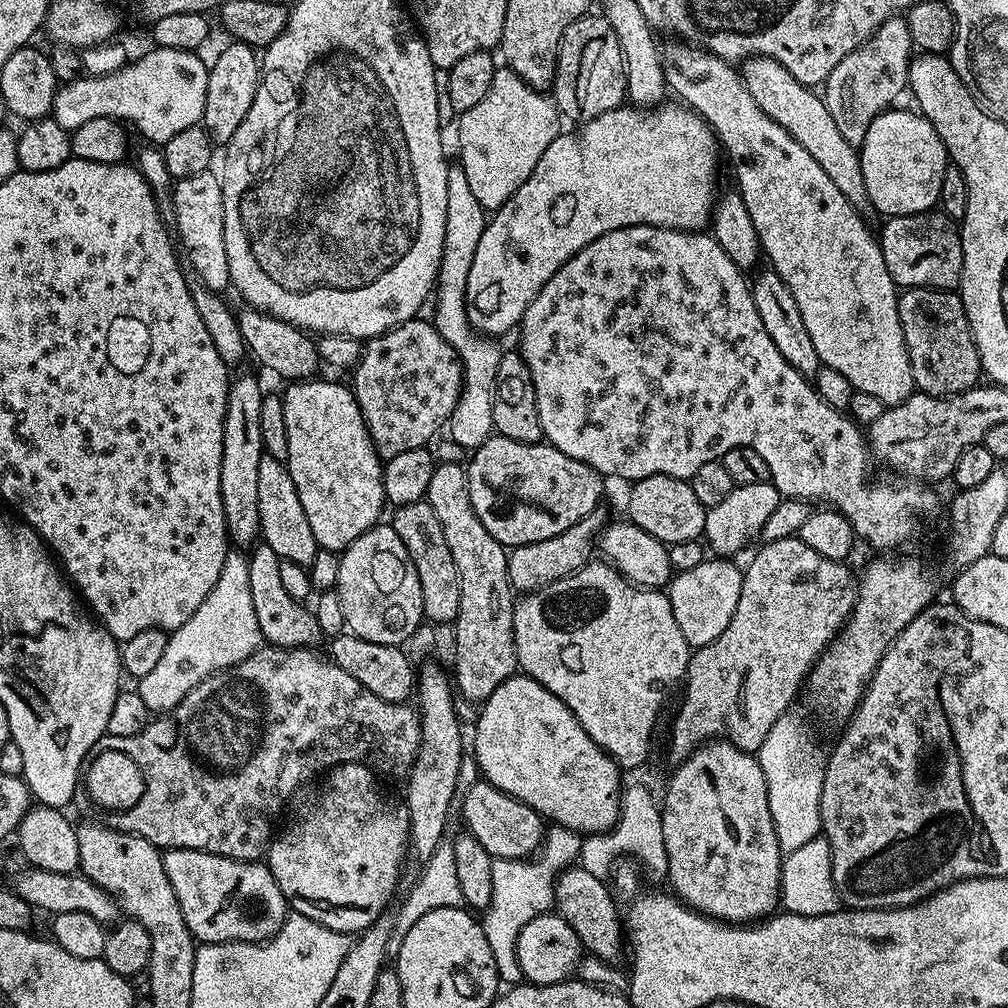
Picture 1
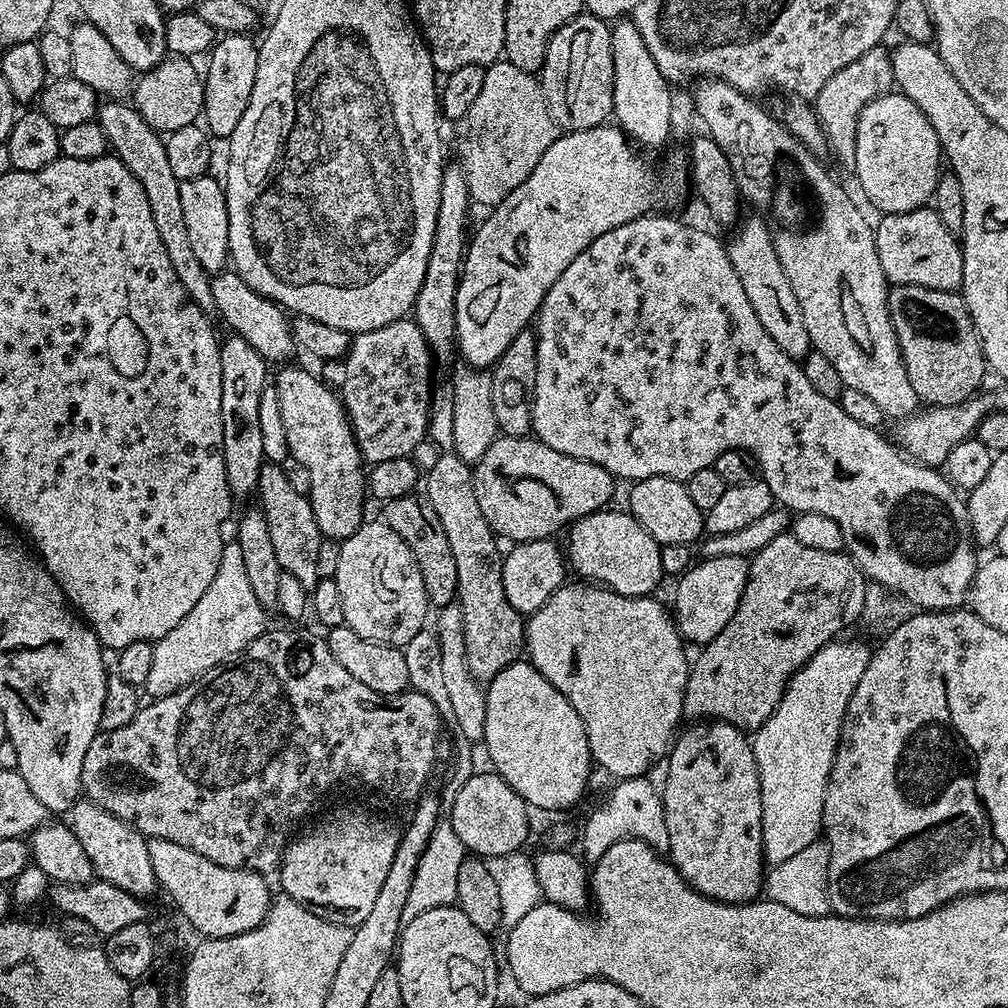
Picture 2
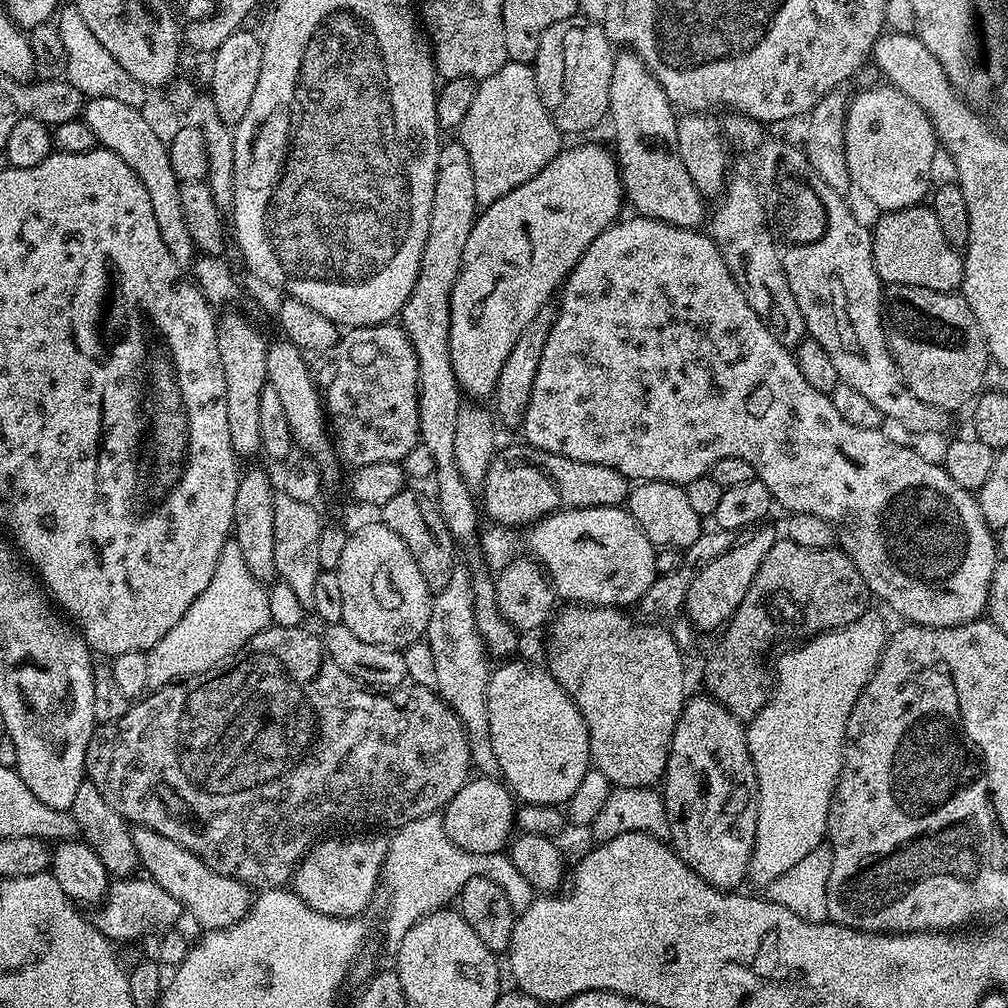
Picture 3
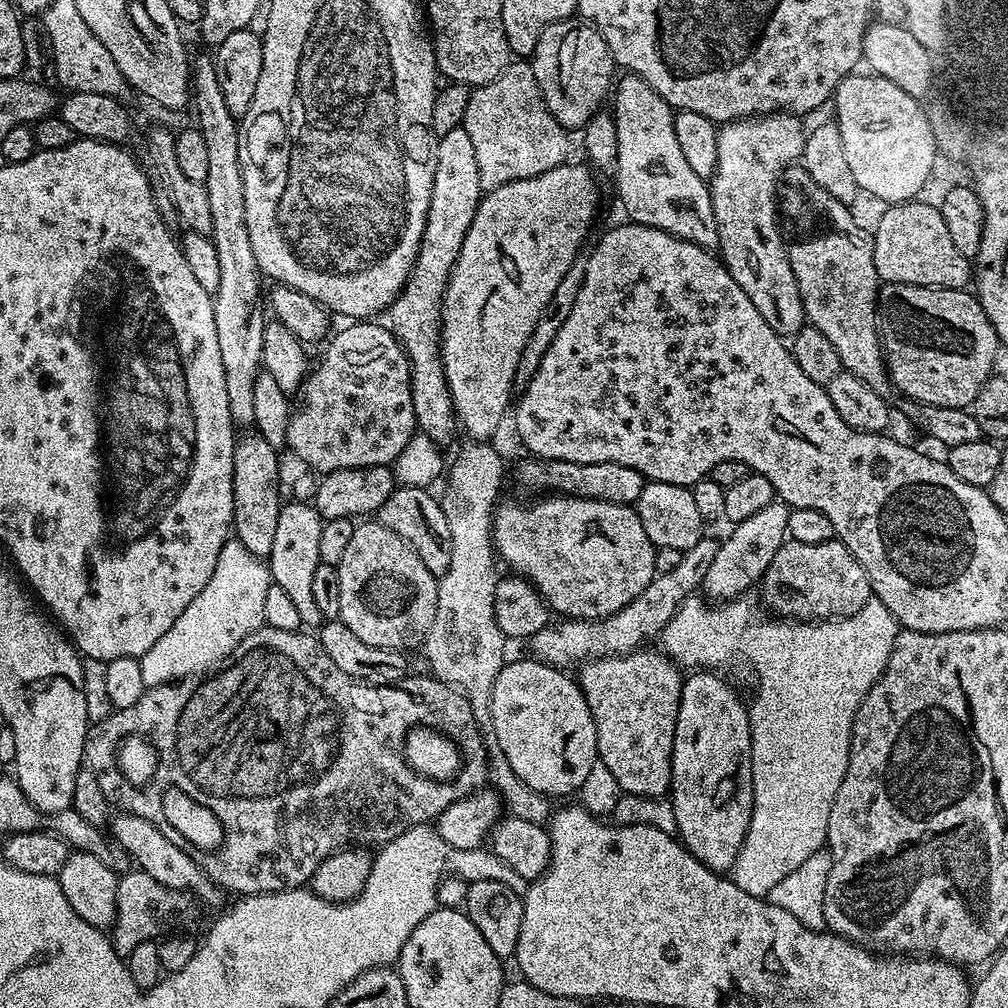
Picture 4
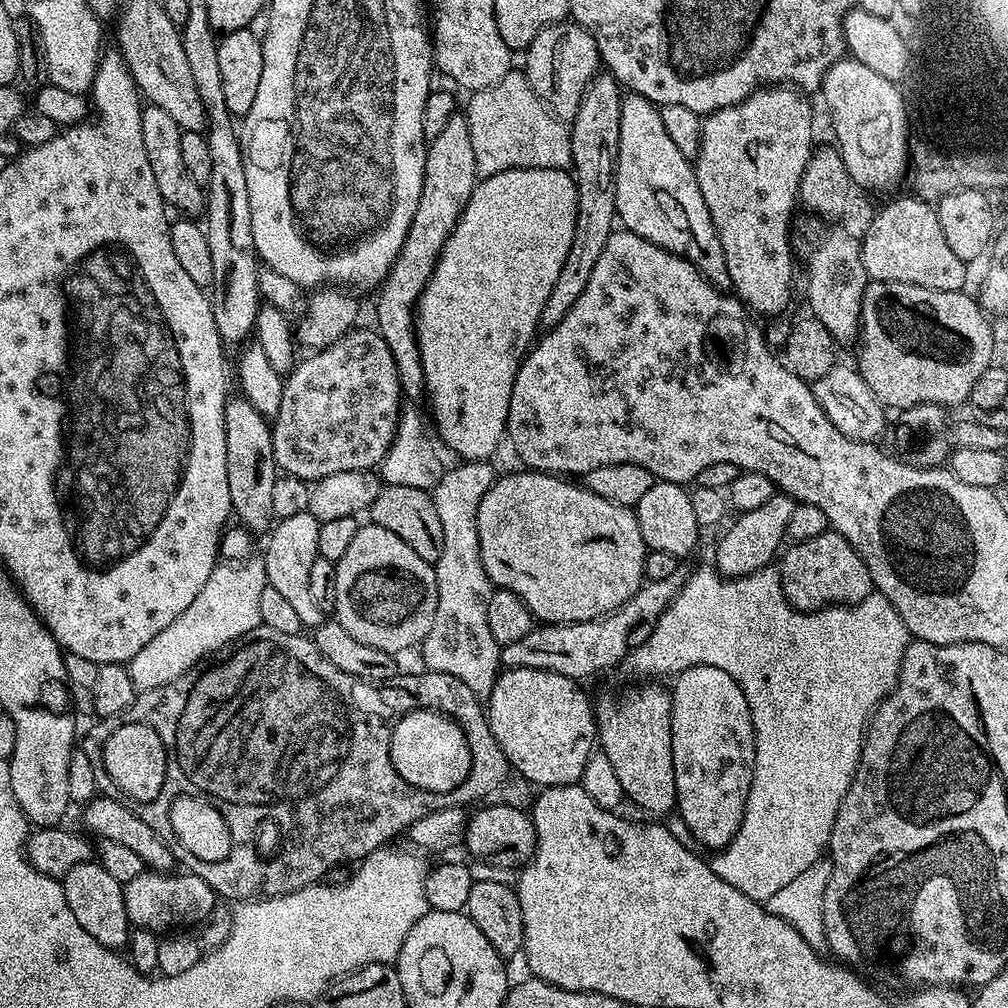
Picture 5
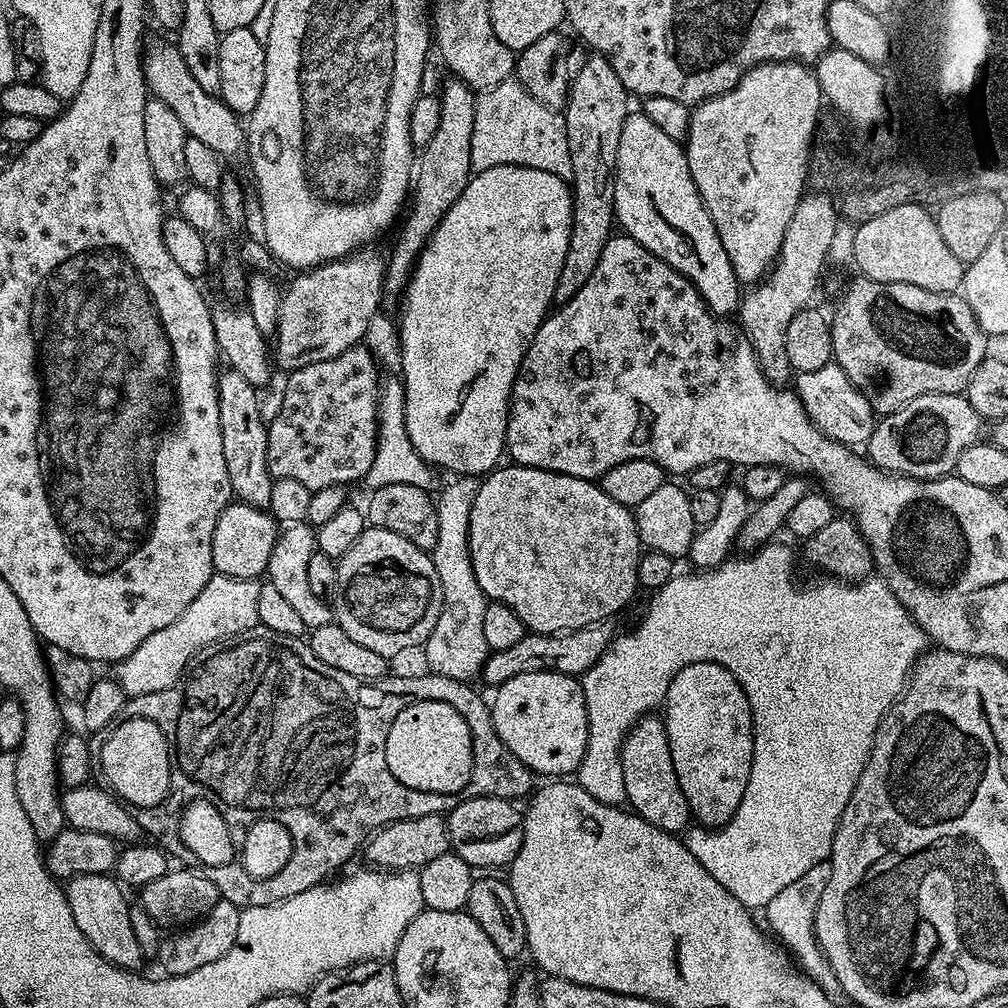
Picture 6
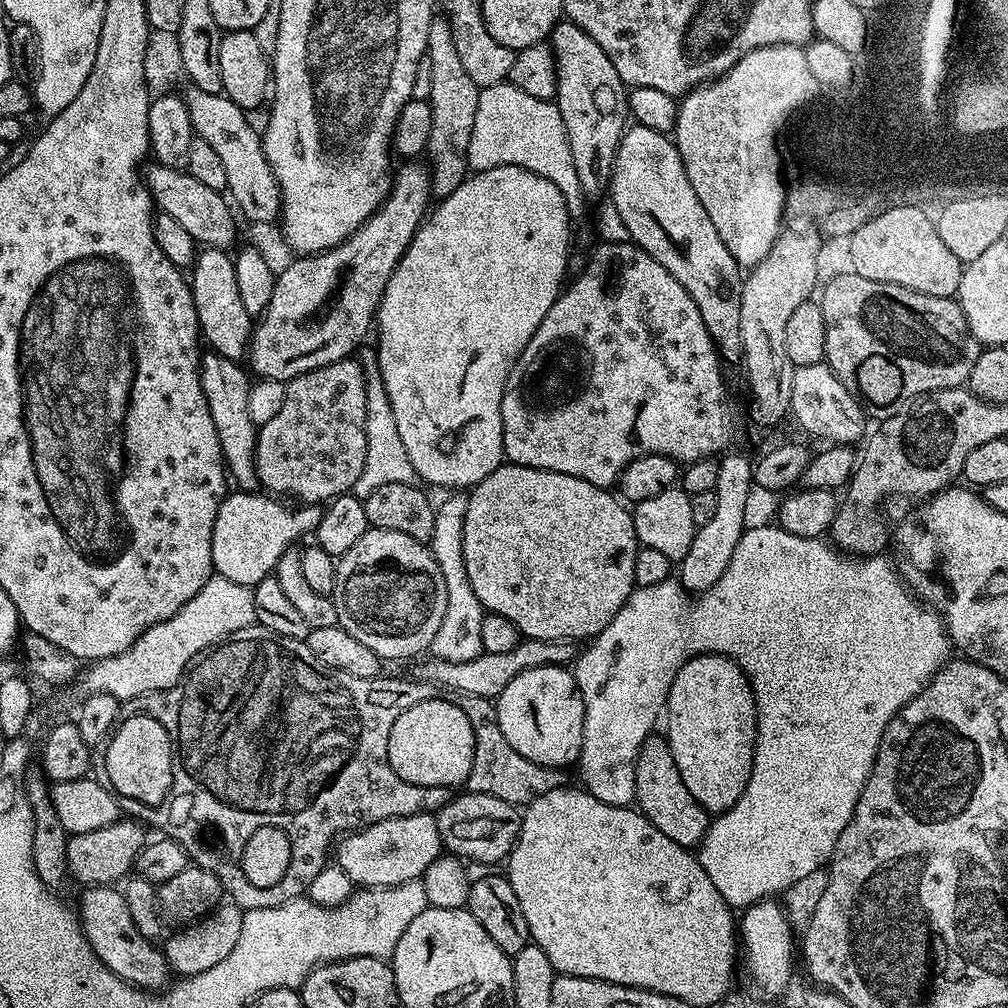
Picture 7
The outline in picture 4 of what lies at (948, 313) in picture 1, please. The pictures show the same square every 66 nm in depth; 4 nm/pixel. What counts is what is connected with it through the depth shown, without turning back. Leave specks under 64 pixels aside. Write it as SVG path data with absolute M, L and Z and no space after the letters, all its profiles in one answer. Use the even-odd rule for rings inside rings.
M881 283L876 298L878 309L878 331L880 343L884 350L884 363L888 365L888 378L893 389L901 392L901 397L914 400L918 404L929 404L939 408L968 408L974 398L978 398L978 390L987 382L989 376L993 375L992 367L996 349L1001 347L999 338L996 336L992 323L982 310L979 299L971 291L962 288L927 288L926 286L914 286L913 284L890 284Z

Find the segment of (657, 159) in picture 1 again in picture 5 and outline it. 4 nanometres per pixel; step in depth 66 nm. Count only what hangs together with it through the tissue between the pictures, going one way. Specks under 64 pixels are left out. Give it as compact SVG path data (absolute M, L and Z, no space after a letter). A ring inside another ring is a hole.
M515 168L502 170L493 176L485 176L477 183L476 189L470 194L470 202L462 210L446 246L440 251L434 274L420 295L416 309L416 341L420 347L422 370L424 371L424 387L427 403L432 403L432 420L436 423L435 435L445 449L460 455L461 461L487 461L505 439L508 427L508 411L510 410L510 394L514 390L514 378L520 369L520 361L528 355L538 336L542 306L546 306L546 298L550 298L550 290L554 290L554 282L562 271L562 262L566 262L566 254L570 254L570 238L574 234L574 218L576 217L575 179L563 168Z

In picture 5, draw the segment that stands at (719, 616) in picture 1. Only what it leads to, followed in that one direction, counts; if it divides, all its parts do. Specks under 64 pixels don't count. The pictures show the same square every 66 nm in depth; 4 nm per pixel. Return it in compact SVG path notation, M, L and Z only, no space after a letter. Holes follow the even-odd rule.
M777 494L770 498L770 502L766 502L766 506L758 506L758 510L739 513L735 517L737 520L725 530L724 537L716 548L716 561L714 561L716 571L722 576L731 578L749 576L759 568L769 567L781 551L780 539L785 539L790 514L794 514L796 505L797 501L792 497Z

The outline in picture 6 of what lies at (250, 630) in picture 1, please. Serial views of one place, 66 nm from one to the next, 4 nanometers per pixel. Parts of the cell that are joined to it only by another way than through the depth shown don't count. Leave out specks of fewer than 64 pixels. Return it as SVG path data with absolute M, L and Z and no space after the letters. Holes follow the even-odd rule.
M213 574L210 582L206 582L202 594L198 594L198 598L194 598L194 602L190 602L190 606L186 606L186 610L182 610L182 614L174 618L174 622L170 622L170 626L165 626L163 630L154 630L154 634L150 634L150 638L146 638L146 642L142 642L142 646L134 650L134 654L115 665L114 678L129 697L154 694L158 690L174 686L183 677L196 653L210 644L259 625L260 586L259 579L239 580L233 576Z

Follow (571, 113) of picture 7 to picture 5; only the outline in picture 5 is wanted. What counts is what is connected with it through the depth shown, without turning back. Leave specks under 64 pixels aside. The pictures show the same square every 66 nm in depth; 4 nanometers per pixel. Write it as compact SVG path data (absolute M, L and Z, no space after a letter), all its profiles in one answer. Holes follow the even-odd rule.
M611 74L593 76L584 92L582 102L578 106L578 114L570 121L572 137L571 175L576 182L576 217L574 218L574 234L570 238L570 254L566 254L566 262L562 262L562 271L554 282L554 290L550 290L550 298L546 298L546 306L542 306L540 328L547 330L558 326L562 318L578 302L578 294L586 290L586 282L590 280L590 270L594 270L594 262L598 262L598 254L602 254L602 246L612 237L616 214L616 159L618 158L618 122L622 122L622 88Z

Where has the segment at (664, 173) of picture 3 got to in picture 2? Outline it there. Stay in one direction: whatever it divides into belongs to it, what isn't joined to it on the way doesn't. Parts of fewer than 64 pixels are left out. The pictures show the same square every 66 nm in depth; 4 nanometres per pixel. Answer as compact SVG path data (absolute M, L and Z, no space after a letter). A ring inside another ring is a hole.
M621 18L611 25L612 53L614 54L614 102L612 116L621 132L631 138L637 145L645 144L648 148L660 148L668 140L672 132L672 92L668 79L661 74L654 58L650 58L650 50L638 32L638 26L627 18Z

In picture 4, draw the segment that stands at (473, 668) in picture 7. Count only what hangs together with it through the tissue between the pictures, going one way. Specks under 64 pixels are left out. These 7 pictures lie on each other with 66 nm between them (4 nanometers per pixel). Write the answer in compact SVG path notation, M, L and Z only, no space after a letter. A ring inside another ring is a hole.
M702 538L694 542L684 551L682 562L674 566L674 570L657 572L655 578L622 610L604 617L603 620L574 620L561 619L559 622L550 622L538 634L534 634L530 641L531 655L543 664L561 670L571 669L590 660L601 660L607 656L626 656L630 652L643 649L647 640L655 641L663 632L666 622L674 618L674 614L683 608L686 598L693 595L703 585L706 570L710 570L710 562L714 562L718 544L714 539Z

